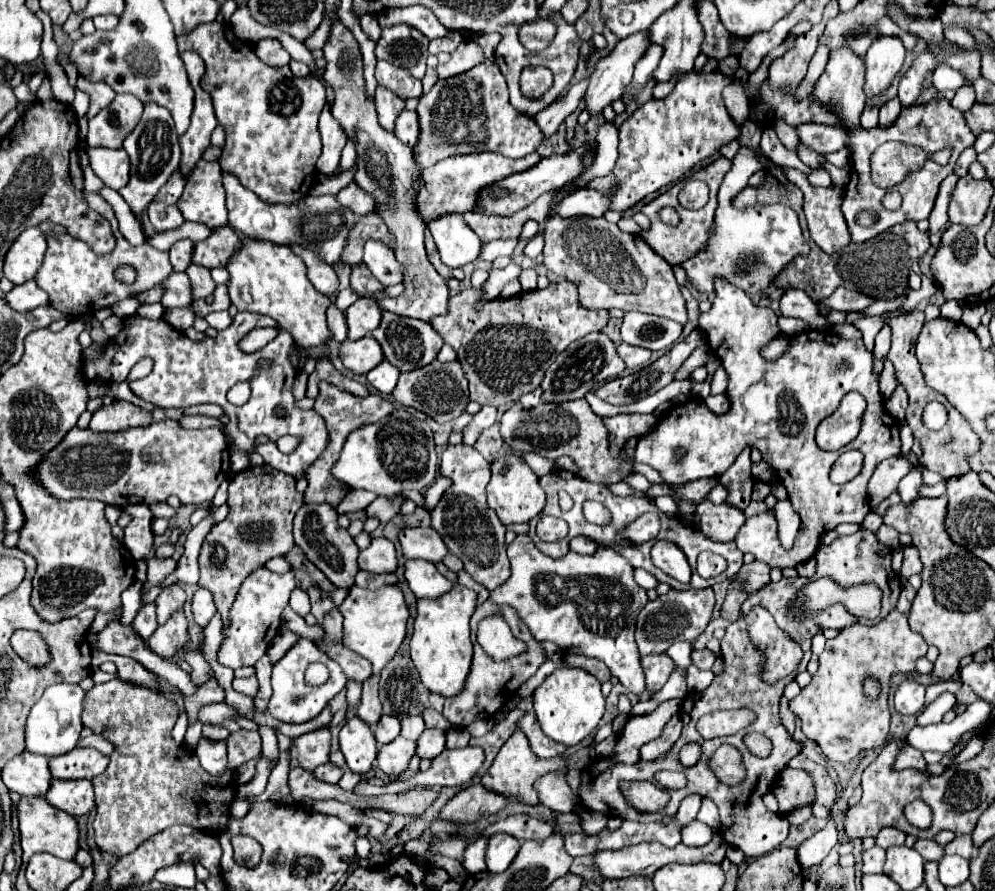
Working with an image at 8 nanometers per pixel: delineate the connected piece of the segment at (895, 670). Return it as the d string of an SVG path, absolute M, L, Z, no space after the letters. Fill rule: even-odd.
M892 610L874 626L852 624L826 642L820 654L820 668L812 682L790 700L790 710L802 720L802 732L816 740L830 760L850 762L866 748L884 746L890 730L888 692L894 674L916 674L916 660L928 650L926 640L908 626L906 614ZM872 674L882 682L882 694L870 702L862 696L862 676Z

